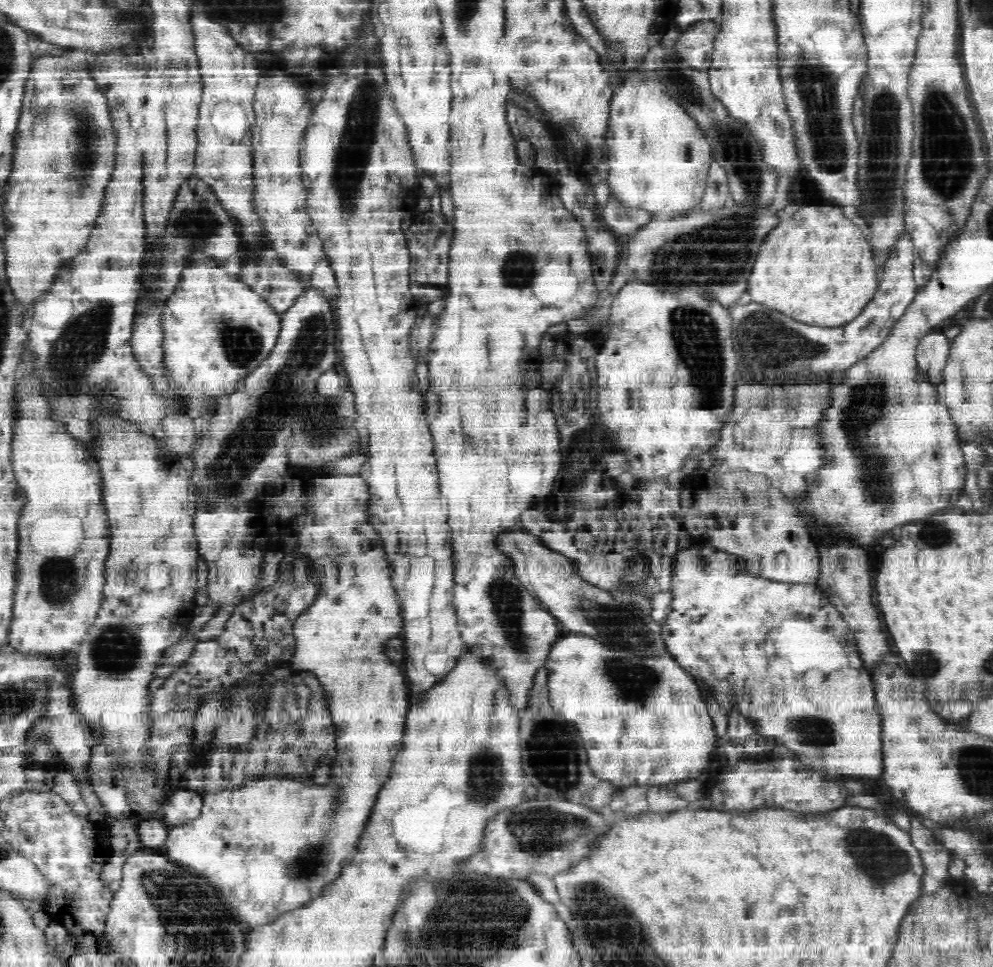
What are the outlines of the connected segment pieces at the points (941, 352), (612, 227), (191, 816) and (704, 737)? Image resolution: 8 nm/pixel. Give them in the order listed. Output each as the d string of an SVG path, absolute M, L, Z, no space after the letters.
M936 329L926 333L918 345L918 366L925 370L934 385L943 381L943 370L950 354L950 347L950 339Z
M612 198L602 208L599 218L604 220L608 230L614 234L632 234L651 219L650 214L646 214L646 210L630 210Z
M189 789L172 792L165 804L164 820L169 828L196 820L201 815L203 796Z
M570 634L566 638L562 638L550 652L550 658L546 662L546 668L550 668L549 676L549 691L550 698L553 707L559 710L559 713L564 719L572 722L576 722L577 731L582 736L585 741L586 750L588 750L588 759L590 760L590 766L594 770L598 778L604 778L610 782L616 782L616 784L624 784L620 787L628 787L634 782L650 782L650 784L660 784L660 782L670 782L670 780L676 780L676 778L690 778L690 780L698 778L700 775L700 770L708 764L710 756L712 756L712 750L716 748L716 742L719 742L718 734L716 734L716 728L714 728L714 722L710 718L708 710L706 710L706 698L702 698L702 681L698 680L692 674L690 674L685 668L682 668L678 664L677 659L672 655L664 656L644 656L644 654L634 654L634 650L629 648L630 656L624 650L616 651L608 646L604 646L602 642L586 636L586 634Z

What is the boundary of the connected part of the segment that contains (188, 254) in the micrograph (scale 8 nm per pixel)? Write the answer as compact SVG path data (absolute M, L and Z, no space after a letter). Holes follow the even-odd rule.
M195 171L188 174L188 178L180 184L180 190L176 192L174 206L170 210L166 224L164 224L162 238L156 240L156 244L148 248L142 262L144 276L142 276L142 286L140 286L142 290L139 296L154 300L152 308L164 306L166 300L174 294L182 278L182 272L188 268L188 264L194 262L194 254L200 252L212 258L218 266L224 266L226 260L234 256L242 246L240 232L234 218L224 210L214 189L198 178ZM212 236L214 236L214 246L212 246Z

